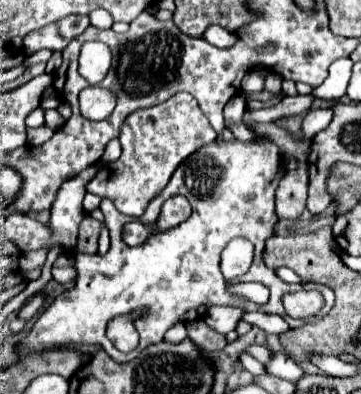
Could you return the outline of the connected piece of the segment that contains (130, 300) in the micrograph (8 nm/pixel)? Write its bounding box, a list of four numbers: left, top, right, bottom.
[23,136,335,362]

